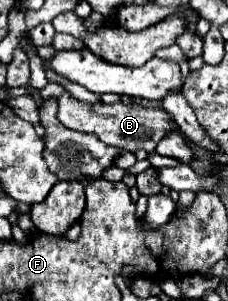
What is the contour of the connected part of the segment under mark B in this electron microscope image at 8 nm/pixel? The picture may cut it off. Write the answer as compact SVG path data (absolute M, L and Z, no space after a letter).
M68 91L56 97L58 101L58 119L64 127L82 131L82 133L92 133L96 135L104 145L120 147L124 151L136 153L138 149L144 149L146 153L152 153L160 139L168 133L178 129L172 121L172 115L164 107L144 107L140 103L80 103L74 99Z

